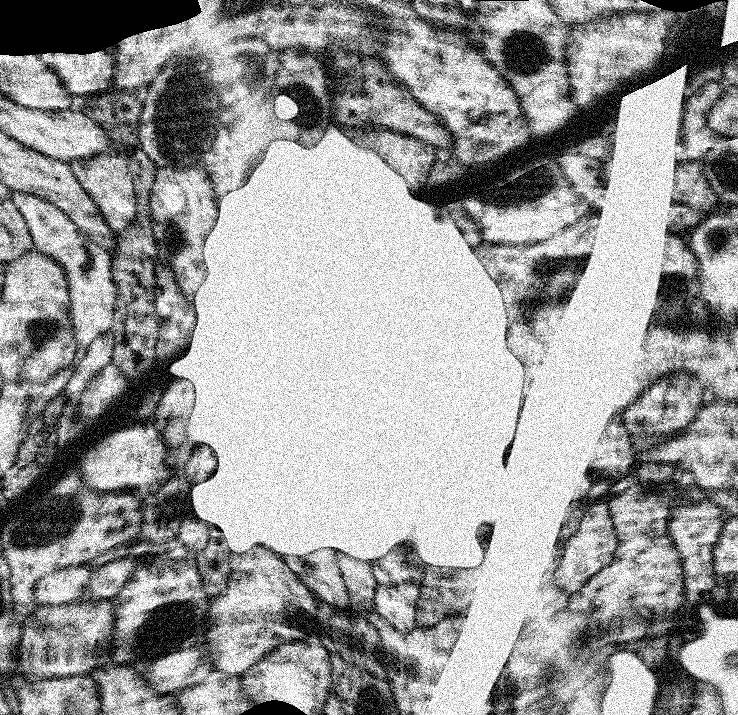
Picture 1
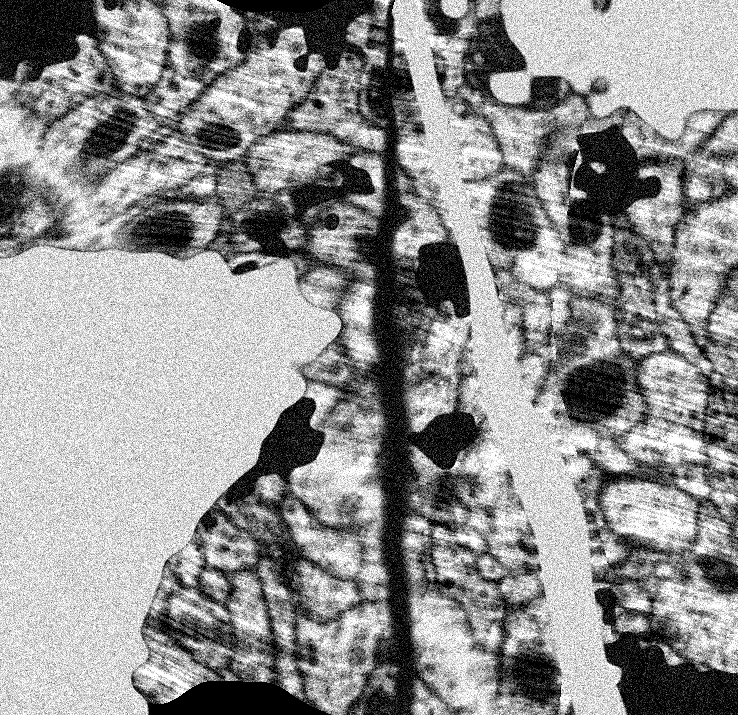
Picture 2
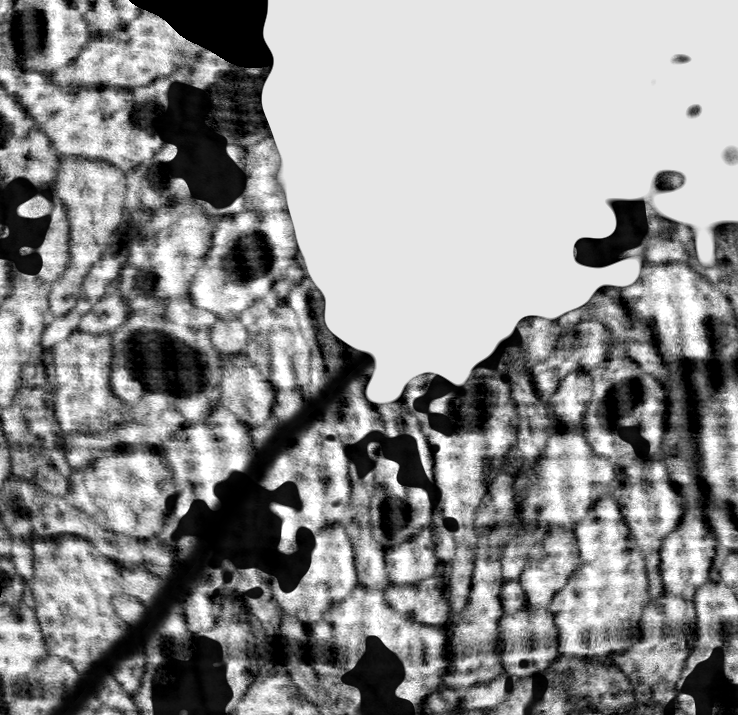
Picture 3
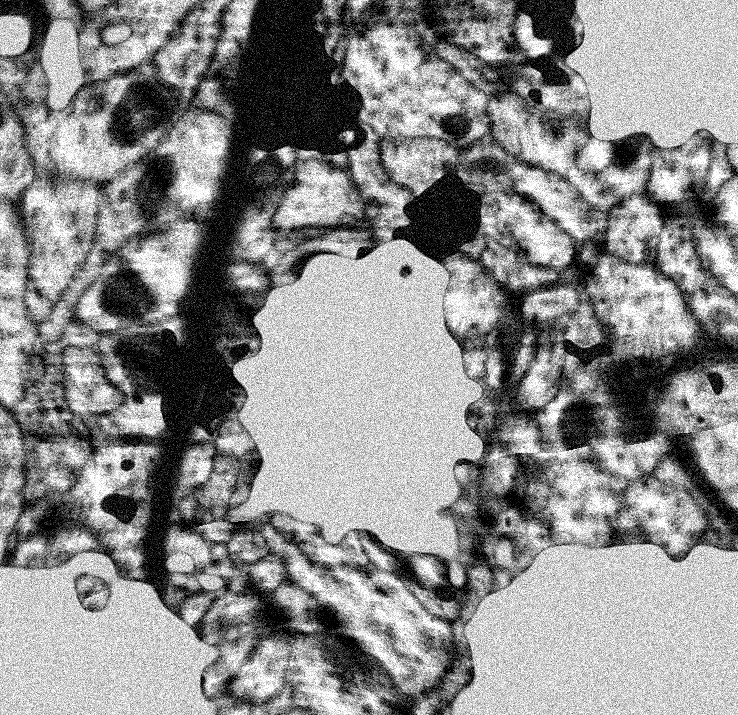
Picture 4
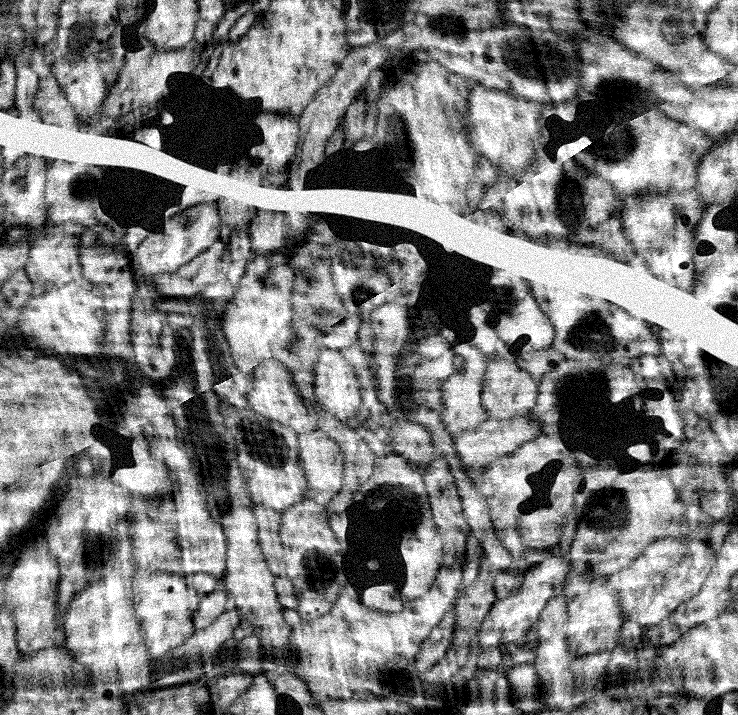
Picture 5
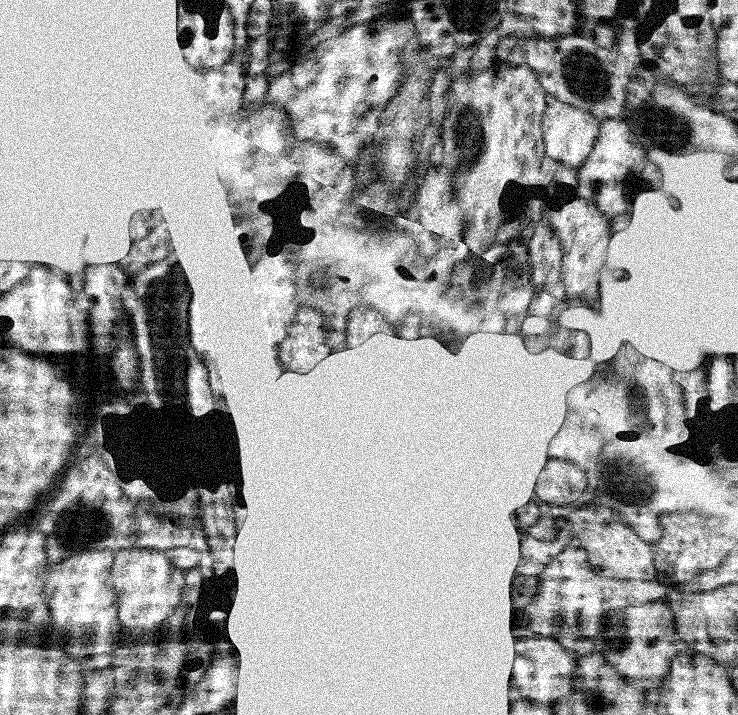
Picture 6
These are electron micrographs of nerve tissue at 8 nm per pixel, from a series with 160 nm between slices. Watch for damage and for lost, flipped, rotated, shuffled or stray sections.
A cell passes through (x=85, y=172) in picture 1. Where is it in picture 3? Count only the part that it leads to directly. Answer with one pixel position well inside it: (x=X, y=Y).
(x=93, y=191)

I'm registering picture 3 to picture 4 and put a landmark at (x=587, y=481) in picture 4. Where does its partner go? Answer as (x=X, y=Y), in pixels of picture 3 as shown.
(x=571, y=471)

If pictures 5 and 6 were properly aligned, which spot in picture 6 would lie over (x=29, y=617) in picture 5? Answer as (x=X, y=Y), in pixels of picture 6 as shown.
(x=6, y=582)

